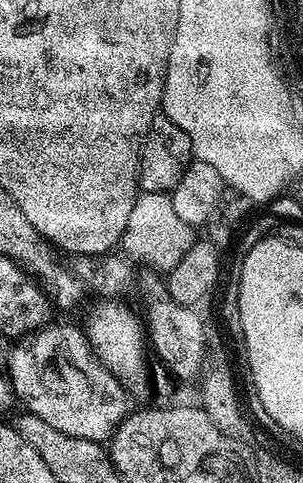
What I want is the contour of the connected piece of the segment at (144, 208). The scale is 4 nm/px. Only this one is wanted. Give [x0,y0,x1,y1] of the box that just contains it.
[121,193,196,272]

